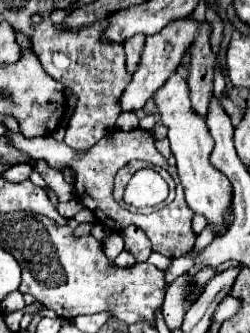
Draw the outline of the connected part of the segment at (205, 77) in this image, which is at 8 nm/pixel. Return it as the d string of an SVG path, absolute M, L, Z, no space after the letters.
M203 22L199 36L191 46L191 68L189 68L189 80L187 80L191 88L189 98L193 102L193 110L197 110L197 114L201 114L203 118L209 112L209 102L213 96L215 56L211 52L209 36L211 36L211 24Z

